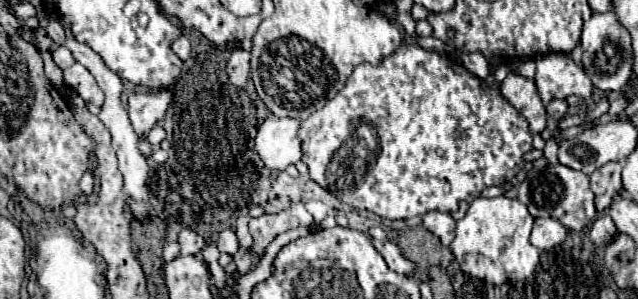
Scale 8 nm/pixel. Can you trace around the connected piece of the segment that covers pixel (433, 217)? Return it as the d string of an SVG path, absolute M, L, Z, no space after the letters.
M429 212L423 216L423 226L433 232L435 236L439 236L443 246L449 246L455 238L455 220L451 218L451 214L443 214L443 212Z

